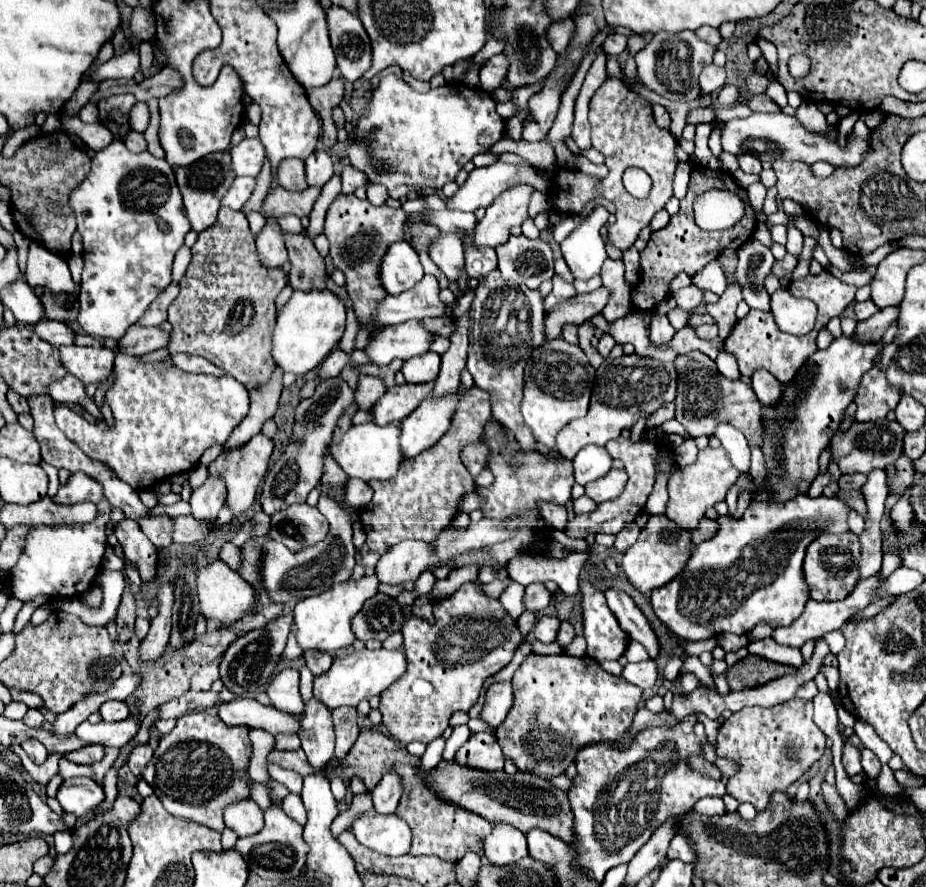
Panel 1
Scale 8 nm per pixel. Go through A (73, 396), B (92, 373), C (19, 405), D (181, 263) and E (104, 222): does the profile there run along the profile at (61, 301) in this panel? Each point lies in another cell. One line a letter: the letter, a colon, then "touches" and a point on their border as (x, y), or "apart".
A: apart
B: apart
C: apart
D: apart
E: touches (79, 306)

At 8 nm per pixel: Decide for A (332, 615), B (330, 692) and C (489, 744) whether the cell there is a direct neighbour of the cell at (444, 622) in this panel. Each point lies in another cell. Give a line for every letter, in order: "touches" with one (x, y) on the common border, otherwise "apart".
A: apart
B: touches (401, 674)
C: apart

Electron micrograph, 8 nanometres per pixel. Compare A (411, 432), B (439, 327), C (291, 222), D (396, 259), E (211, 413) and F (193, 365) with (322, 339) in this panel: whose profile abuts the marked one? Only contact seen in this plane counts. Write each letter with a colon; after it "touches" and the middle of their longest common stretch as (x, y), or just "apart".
A: apart
B: apart
C: apart
D: apart
E: apart
F: apart

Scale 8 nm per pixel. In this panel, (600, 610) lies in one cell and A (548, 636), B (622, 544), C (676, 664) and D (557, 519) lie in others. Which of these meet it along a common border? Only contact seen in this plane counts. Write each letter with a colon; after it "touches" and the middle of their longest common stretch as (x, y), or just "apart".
A: apart
B: apart
C: apart
D: apart

